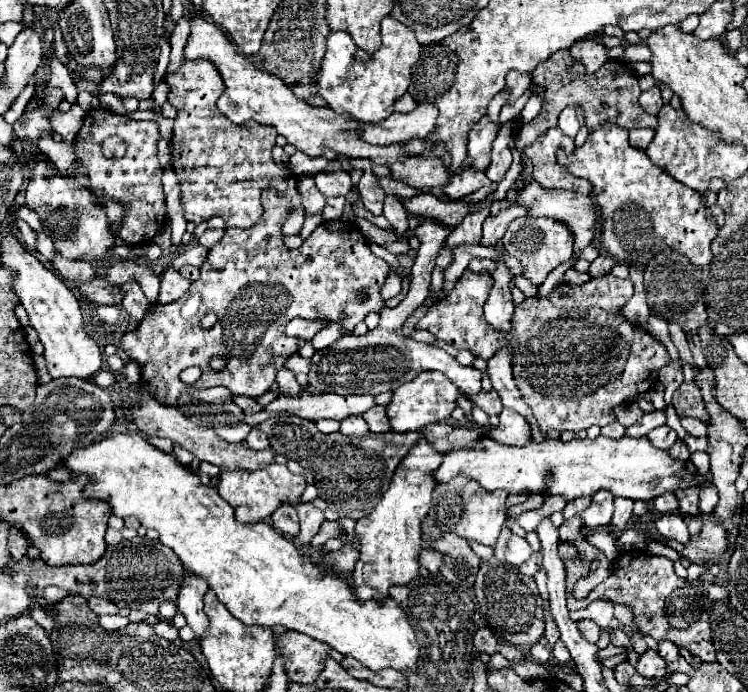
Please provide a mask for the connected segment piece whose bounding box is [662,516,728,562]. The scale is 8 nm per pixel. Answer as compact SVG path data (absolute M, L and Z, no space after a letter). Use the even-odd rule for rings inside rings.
M704 516L704 526L700 530L700 534L690 536L688 544L680 544L676 540L670 538L662 538L664 544L668 544L670 548L678 550L680 556L688 558L690 562L700 562L700 560L714 560L718 556L722 556L728 548L728 540L726 540L726 530L712 518L706 520Z

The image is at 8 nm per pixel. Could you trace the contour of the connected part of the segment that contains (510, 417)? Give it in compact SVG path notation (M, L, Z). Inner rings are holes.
M502 410L500 414L500 424L486 432L484 436L500 442L500 444L512 444L512 446L520 446L526 444L528 438L528 422L524 422L524 418L520 418L520 414L512 414L512 410Z

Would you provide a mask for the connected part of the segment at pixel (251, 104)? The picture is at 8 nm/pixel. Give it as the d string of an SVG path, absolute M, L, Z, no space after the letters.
M194 18L190 22L192 22L192 34L184 48L184 58L186 60L204 58L216 64L226 84L226 94L222 94L218 108L232 122L244 124L248 120L254 120L266 126L276 126L276 132L284 136L288 144L296 146L296 150L304 152L310 158L322 156L326 148L346 158L368 158L380 166L392 166L396 160L404 162L408 158L402 144L372 146L364 142L360 138L360 122L356 122L354 118L348 118L348 114L346 116L332 114L328 108L314 108L314 106L308 106L304 100L296 98L292 90L278 76L258 70L244 54L240 54L236 46L226 38L226 34L216 24L206 22L202 18Z

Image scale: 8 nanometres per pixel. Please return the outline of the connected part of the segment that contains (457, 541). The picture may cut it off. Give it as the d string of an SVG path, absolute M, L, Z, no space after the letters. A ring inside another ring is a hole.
M422 534L422 546L426 550L436 550L444 556L440 574L460 588L472 588L476 570L480 568L480 558L472 552L468 542L456 534L442 534L438 540L430 540Z

